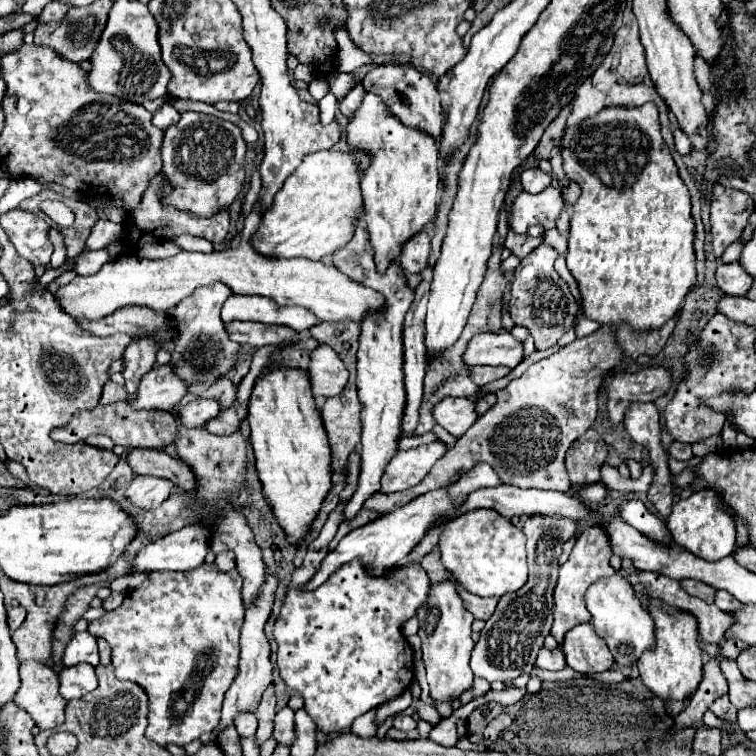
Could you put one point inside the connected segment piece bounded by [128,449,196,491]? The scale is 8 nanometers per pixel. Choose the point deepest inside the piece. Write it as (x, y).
(158, 463)

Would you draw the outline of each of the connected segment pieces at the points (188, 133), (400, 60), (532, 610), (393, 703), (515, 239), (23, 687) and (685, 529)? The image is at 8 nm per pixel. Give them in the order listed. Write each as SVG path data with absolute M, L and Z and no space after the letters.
M182 113L182 119L164 133L162 175L172 185L172 191L162 197L162 203L200 219L224 211L242 191L244 153L246 141L236 125L204 113Z
M338 29L338 31L336 31L336 39L338 39L336 71L350 73L350 71L356 71L356 69L362 67L362 65L382 65L385 63L411 64L410 57L405 54L393 53L376 57L376 55L364 53L362 49L358 49L358 47L350 41L346 29Z
M528 515L524 519L524 535L528 549L528 583L510 595L502 595L494 615L486 621L480 641L476 643L470 659L474 675L492 681L516 679L522 673L530 673L538 655L538 647L544 645L544 637L552 627L552 593L558 579L558 557L562 553L562 543L578 533L578 521L560 515Z
M410 690L404 691L402 695L394 700L388 701L377 708L375 724L379 727L387 717L407 709L412 702Z
M508 225L508 234L504 247L512 251L512 255L516 255L518 259L524 259L532 249L536 249L542 243L542 239L534 239L530 235L514 235L512 229Z
M38 661L20 663L20 689L14 703L30 713L40 729L54 729L64 723L66 701L58 693L58 675Z
M698 491L698 493L692 493L688 499L680 499L678 503L674 503L674 509L672 509L670 517L666 519L666 527L668 527L674 543L682 545L692 555L702 557L706 561L724 559L724 557L732 555L732 551L734 551L734 543L736 543L734 519L730 513L720 511L716 507L714 491Z

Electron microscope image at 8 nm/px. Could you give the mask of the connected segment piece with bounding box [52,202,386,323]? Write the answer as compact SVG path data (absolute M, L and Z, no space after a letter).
M256 203L252 213L244 221L238 247L228 247L214 253L184 253L174 257L148 261L136 255L120 255L112 263L106 263L98 273L88 277L74 277L70 283L58 287L54 295L56 303L74 319L84 317L90 321L112 315L116 309L128 305L142 305L154 311L172 311L180 299L190 295L196 287L214 281L226 283L240 295L264 295L280 305L310 307L322 321L354 321L362 323L368 313L382 311L386 307L384 295L368 289L348 275L338 271L332 263L310 261L306 257L292 259L268 259L256 253L249 243L261 221L261 205Z

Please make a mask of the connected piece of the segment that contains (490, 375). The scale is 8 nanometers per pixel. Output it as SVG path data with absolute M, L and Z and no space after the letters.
M470 367L470 373L474 375L474 381L480 383L480 387L492 383L494 379L506 377L510 373L508 367Z

